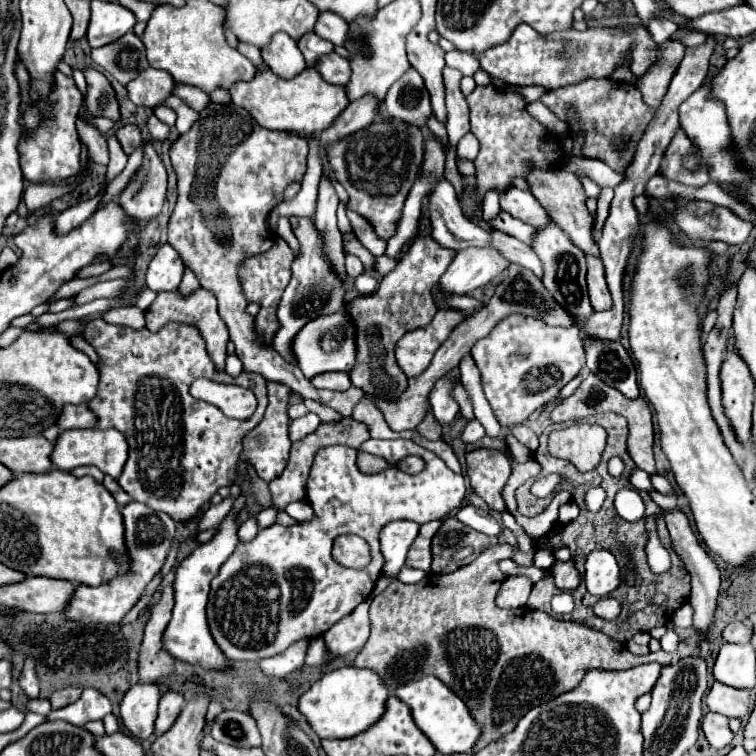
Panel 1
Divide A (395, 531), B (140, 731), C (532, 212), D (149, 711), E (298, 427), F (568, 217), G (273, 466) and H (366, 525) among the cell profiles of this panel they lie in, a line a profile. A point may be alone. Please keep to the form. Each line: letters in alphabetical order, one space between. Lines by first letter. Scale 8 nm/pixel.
A
B D
C
E
F
G
H

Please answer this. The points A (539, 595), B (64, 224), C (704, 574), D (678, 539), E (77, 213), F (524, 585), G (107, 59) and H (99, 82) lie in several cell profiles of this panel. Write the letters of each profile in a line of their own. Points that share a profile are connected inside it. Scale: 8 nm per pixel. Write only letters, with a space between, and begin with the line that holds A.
A
B E
C D
F
G
H

